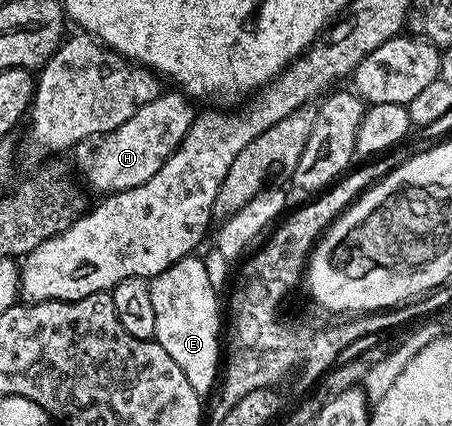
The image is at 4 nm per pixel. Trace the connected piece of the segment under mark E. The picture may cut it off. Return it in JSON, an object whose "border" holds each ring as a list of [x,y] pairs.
{"border":[[[189,255],[174,263],[150,281],[150,300],[154,303],[154,340],[182,367],[182,375],[201,395],[215,390],[222,369],[222,301],[216,298],[208,269]]]}

